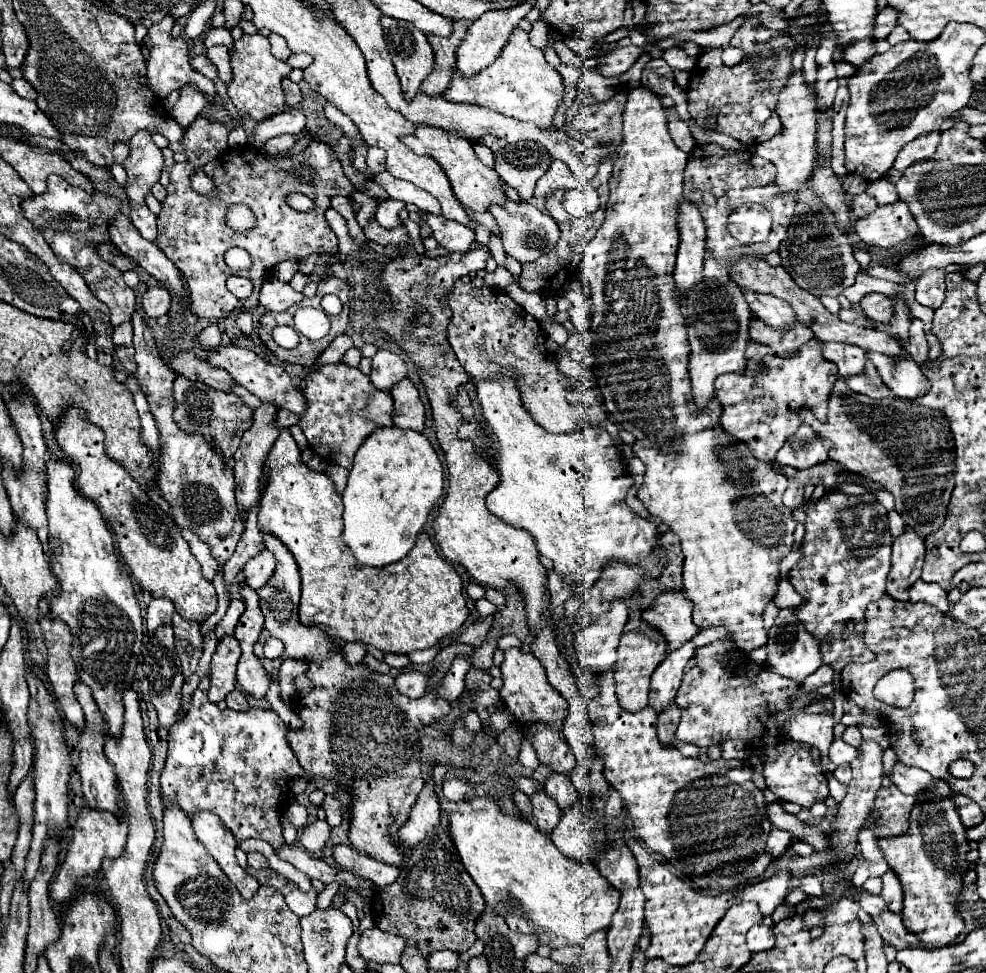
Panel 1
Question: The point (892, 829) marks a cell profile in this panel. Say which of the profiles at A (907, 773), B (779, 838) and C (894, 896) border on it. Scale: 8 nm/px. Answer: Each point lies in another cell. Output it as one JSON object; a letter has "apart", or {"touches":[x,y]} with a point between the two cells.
{"A":{"touches":[901,791]},"B":"apart","C":"apart"}

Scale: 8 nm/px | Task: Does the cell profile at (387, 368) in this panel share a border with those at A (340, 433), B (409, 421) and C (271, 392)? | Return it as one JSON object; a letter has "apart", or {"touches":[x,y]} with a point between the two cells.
{"A":{"touches":[375,387]},"B":{"touches":[397,383]},"C":"apart"}

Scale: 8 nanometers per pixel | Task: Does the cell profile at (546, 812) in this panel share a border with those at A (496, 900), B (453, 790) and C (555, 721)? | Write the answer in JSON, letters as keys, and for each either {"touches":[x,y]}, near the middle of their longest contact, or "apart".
{"A":{"touches":[540,830]},"B":"apart","C":"apart"}

